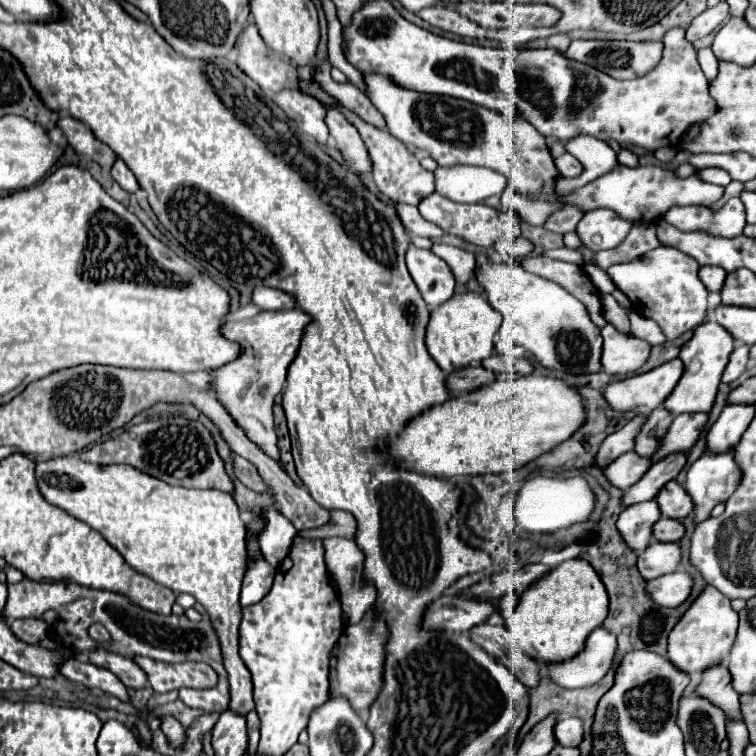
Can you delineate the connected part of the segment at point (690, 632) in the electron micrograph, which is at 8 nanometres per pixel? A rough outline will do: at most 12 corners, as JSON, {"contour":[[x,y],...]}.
{"contour":[[706,586],[668,636],[684,672],[724,662],[738,614]]}

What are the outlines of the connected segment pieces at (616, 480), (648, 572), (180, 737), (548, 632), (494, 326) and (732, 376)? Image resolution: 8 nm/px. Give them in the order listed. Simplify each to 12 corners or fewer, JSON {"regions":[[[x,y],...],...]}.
{"regions":[[[636,452],[604,468],[608,482],[628,490],[652,466]],[[650,540],[638,556],[646,580],[676,572],[680,548]],[[158,716],[170,744],[184,742],[184,728],[172,716]],[[584,558],[554,566],[506,618],[538,662],[576,656],[608,614]],[[478,292],[430,312],[426,348],[450,374],[494,350],[502,316]],[[736,342],[722,382],[730,384],[746,372],[748,348]]]}

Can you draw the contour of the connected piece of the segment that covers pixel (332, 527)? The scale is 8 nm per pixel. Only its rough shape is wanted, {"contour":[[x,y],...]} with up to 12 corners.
{"contour":[[332,510],[330,524],[304,530],[304,538],[354,538],[356,518]]}

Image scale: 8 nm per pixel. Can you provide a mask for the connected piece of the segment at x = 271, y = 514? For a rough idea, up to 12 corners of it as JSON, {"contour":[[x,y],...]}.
{"contour":[[264,508],[260,552],[278,568],[284,560],[294,526],[274,508]]}

